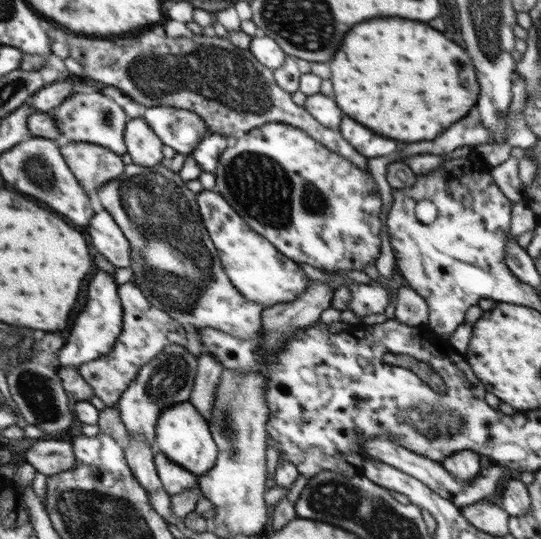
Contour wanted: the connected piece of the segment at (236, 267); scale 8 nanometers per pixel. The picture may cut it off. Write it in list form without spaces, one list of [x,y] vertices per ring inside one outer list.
[[[203,190],[197,195],[197,207],[202,215],[206,230],[211,241],[218,251],[223,269],[229,276],[231,283],[237,288],[237,291],[249,301],[264,305],[264,309],[270,308],[275,304],[282,304],[293,301],[311,281],[298,266],[296,262],[284,256],[268,239],[259,235],[254,229],[247,225],[246,221],[231,207],[227,201],[219,194],[212,191]]]

